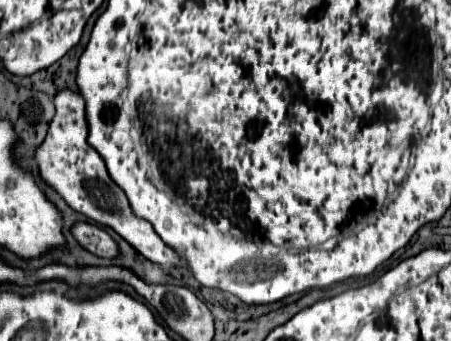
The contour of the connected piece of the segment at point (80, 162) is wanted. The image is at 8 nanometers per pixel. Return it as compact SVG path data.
M62 89L54 95L54 105L56 105L56 115L50 123L44 143L36 151L42 179L52 189L56 189L74 211L86 215L98 225L114 229L148 261L158 263L162 267L184 267L186 261L156 235L152 225L146 219L134 215L126 193L110 179L104 159L88 145L88 121L86 121L84 97L72 89Z

